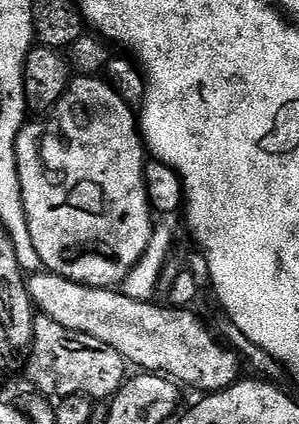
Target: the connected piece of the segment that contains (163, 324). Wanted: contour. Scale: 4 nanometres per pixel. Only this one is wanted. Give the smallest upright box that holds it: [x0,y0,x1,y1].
[28,269,239,393]

